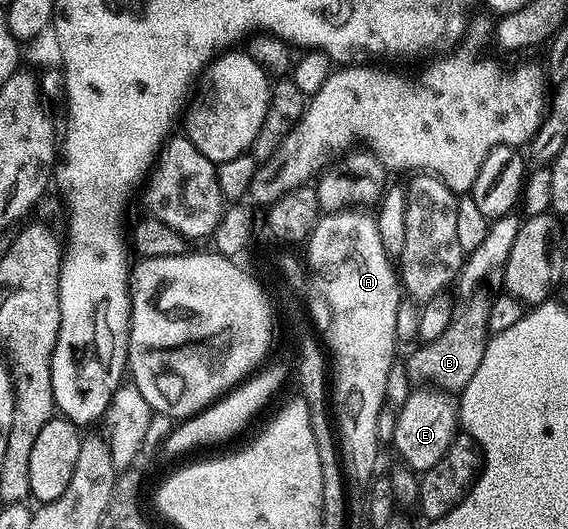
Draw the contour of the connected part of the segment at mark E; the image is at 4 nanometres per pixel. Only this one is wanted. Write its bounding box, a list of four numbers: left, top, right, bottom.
[393,390,459,474]

